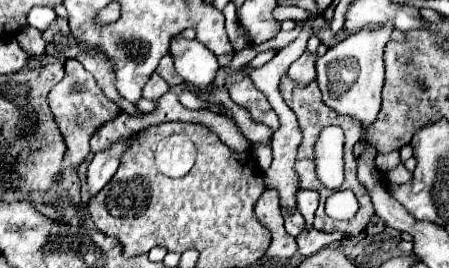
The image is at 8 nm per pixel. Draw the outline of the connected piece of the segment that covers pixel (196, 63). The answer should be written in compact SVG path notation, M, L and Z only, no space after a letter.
M173 37L169 53L173 57L173 63L177 63L177 73L193 85L209 85L219 71L217 57L197 39Z

